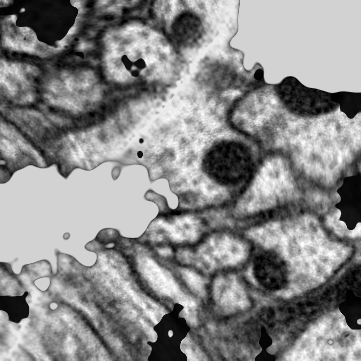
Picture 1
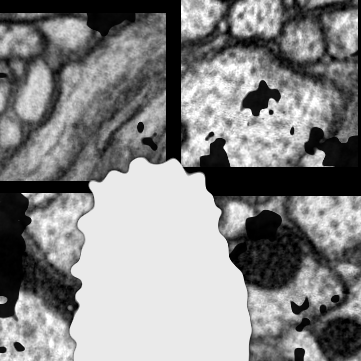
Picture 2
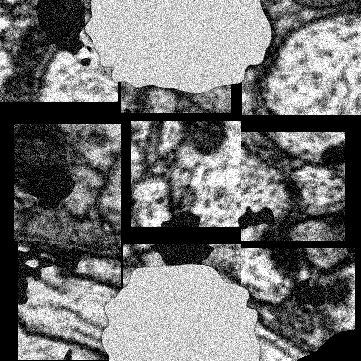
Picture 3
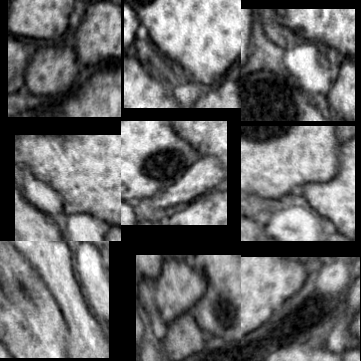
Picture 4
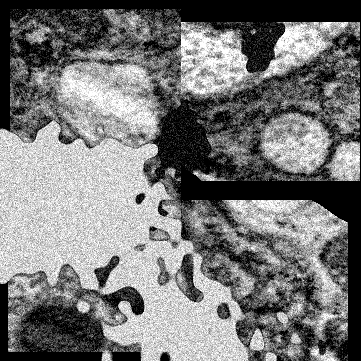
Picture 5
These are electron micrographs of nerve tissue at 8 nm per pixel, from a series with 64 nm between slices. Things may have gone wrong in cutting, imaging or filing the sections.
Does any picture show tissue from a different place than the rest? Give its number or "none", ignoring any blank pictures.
5

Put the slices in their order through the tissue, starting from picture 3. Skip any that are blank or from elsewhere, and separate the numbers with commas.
3, 4, 2, 1

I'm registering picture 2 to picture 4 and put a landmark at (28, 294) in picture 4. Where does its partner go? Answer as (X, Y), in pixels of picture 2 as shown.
(108, 114)

